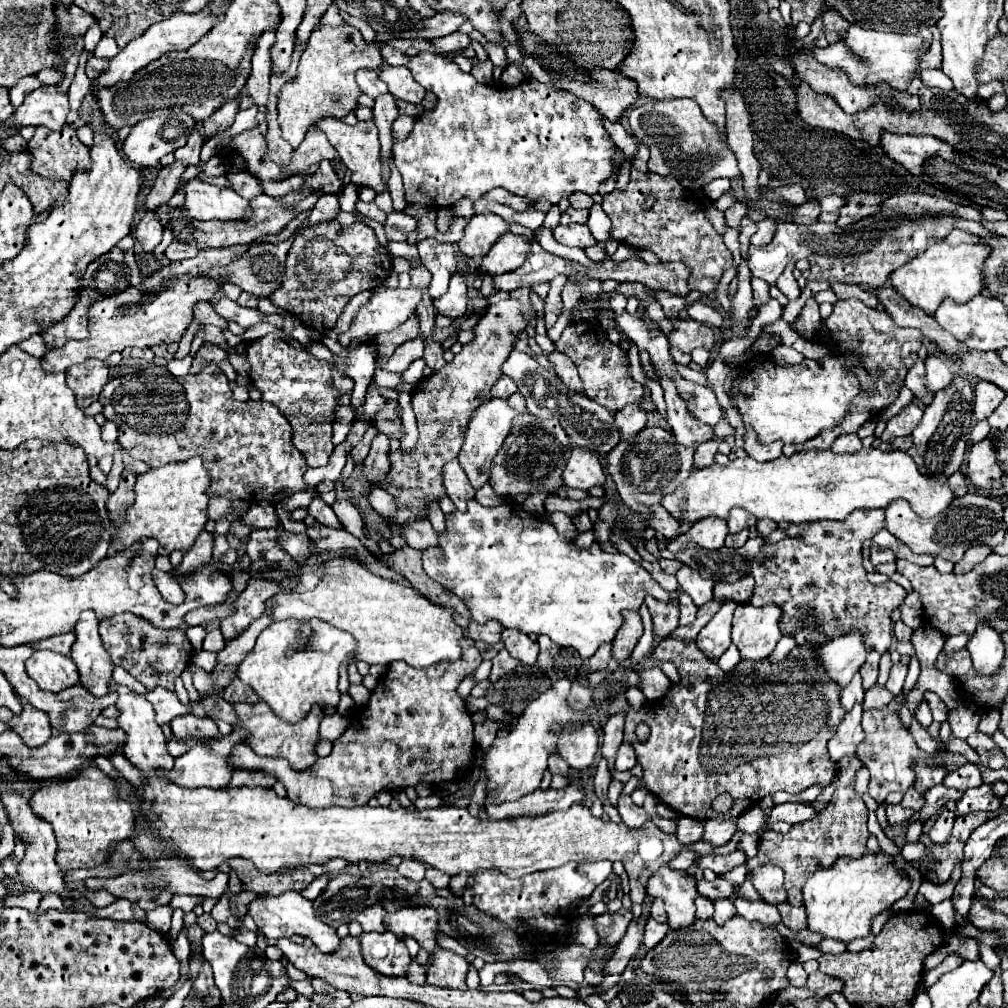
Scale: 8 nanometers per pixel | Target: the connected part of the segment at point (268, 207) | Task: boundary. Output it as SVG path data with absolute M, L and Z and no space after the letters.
M312 193L310 197L302 199L294 211L286 211L282 201L276 197L268 197L268 195L258 195L250 201L250 209L252 209L252 217L246 221L198 221L198 219L190 219L190 233L192 239L204 247L230 247L230 245L238 245L238 243L250 243L256 241L262 235L276 235L290 219L294 219L298 213L308 211L310 207L314 207L314 203L318 201L320 193Z

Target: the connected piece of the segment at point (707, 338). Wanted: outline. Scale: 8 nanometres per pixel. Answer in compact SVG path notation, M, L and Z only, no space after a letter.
M676 319L672 321L676 331L668 335L670 343L684 353L692 353L696 347L710 351L714 347L714 331L708 325L700 325L692 319Z

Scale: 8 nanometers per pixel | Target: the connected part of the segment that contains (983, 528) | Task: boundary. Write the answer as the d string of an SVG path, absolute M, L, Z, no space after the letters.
M968 493L964 497L958 497L956 503L952 503L940 517L934 517L932 521L920 523L918 515L910 509L906 501L892 501L886 511L886 529L898 537L912 553L928 553L932 557L942 557L952 563L960 561L960 557L966 553L968 547L972 545L1000 545L1004 535L1006 535L1006 523L1002 519L1004 507L982 495Z

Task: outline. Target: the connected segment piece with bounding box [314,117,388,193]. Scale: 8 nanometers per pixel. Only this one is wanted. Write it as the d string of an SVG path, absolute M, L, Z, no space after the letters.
M326 117L320 119L316 125L316 129L320 129L322 133L326 133L330 145L338 151L344 167L348 167L352 171L352 181L358 185L368 185L372 187L376 193L384 193L388 191L386 179L382 177L382 155L380 155L380 141L378 141L378 129L372 121L358 121L356 125L346 125L340 119L334 117Z

